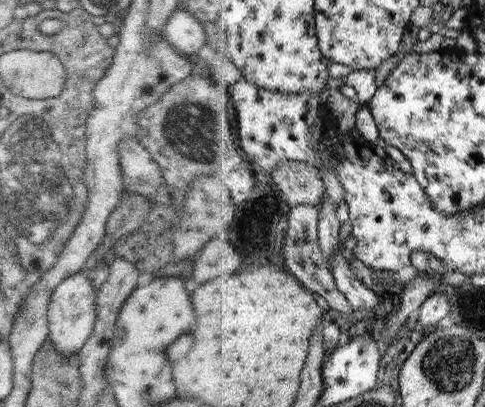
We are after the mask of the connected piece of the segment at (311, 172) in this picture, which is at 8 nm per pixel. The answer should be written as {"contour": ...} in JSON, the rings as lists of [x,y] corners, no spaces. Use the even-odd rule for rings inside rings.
{"contour":[[[285,160],[271,176],[280,190],[285,194],[291,209],[305,204],[320,207],[326,198],[327,184],[323,182],[320,170],[305,161]]]}

